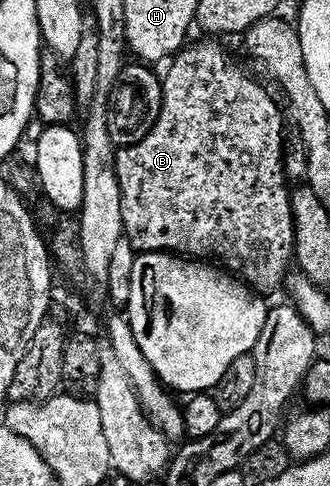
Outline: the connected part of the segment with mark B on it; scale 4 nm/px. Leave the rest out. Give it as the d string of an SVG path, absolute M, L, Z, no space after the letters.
M220 43L197 44L186 47L168 65L169 73L163 76L161 93L161 117L157 124L139 142L130 148L122 148L117 154L117 173L119 174L119 190L123 194L123 222L125 236L133 246L134 253L163 252L176 254L181 258L192 258L197 262L212 262L224 271L240 278L258 294L282 291L287 277L295 264L295 230L293 229L293 198L291 187L285 181L285 120L281 117L281 108L269 97L269 92L261 84L256 84L235 61L220 48Z

